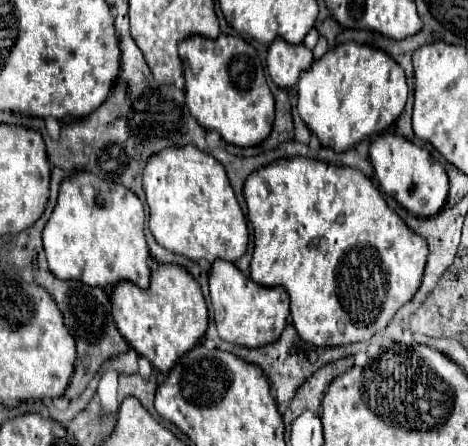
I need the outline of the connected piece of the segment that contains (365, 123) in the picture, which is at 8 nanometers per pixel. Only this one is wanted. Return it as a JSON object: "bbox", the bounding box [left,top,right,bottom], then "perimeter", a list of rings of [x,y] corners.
{"bbox":[298,42,406,152],"perimeter":[[[344,42],[330,48],[320,60],[314,60],[298,80],[298,112],[306,126],[320,138],[322,146],[328,146],[334,152],[344,152],[360,140],[384,132],[402,114],[406,98],[406,76],[404,70],[394,62],[394,58],[390,58],[390,54],[386,54],[384,50],[356,42]]]}

